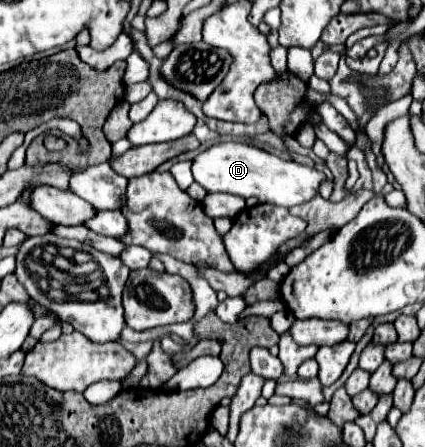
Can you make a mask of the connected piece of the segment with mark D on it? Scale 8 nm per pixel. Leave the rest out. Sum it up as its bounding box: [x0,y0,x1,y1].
[193,142,327,208]

